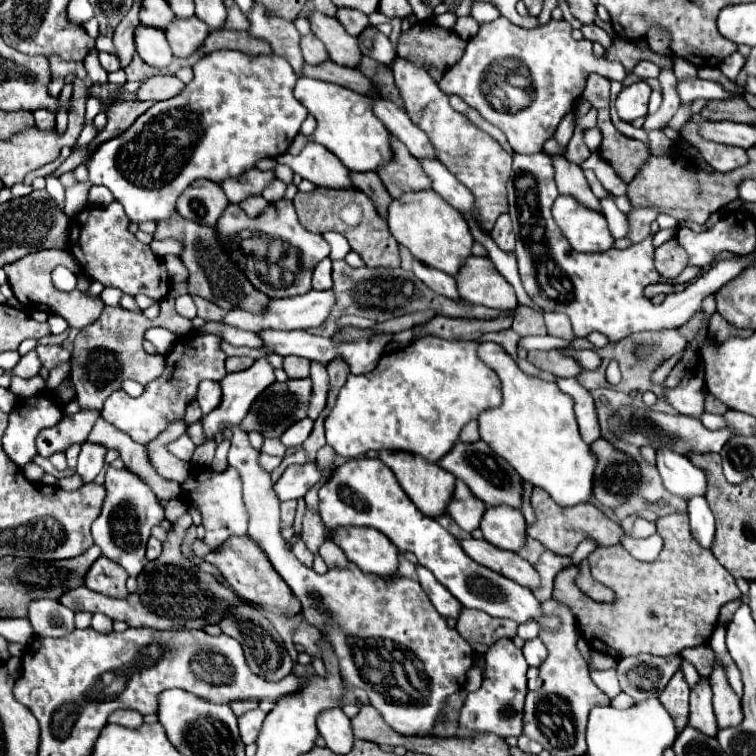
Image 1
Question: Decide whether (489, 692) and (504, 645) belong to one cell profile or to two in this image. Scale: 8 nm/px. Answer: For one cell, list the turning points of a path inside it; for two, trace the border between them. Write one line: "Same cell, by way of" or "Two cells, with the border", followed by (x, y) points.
Same cell, by way of (500, 672)

